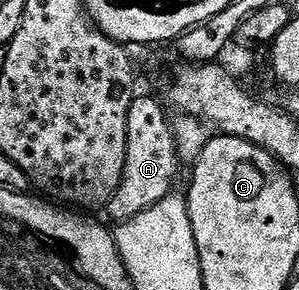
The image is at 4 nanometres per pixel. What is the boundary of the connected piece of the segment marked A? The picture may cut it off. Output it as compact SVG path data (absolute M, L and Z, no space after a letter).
M136 95L129 106L127 115L127 153L125 154L125 170L119 183L119 188L113 194L113 198L108 202L105 212L115 219L115 222L122 222L149 210L149 206L157 206L167 196L172 195L175 179L179 176L179 167L181 161L179 158L179 149L173 135L173 124L169 119L168 109L154 95L148 96Z

